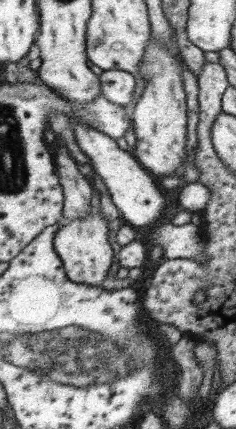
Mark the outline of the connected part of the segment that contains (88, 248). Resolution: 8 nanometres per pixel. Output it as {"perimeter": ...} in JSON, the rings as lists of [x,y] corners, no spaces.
{"perimeter":[[[90,210],[86,217],[63,219],[61,229],[54,237],[54,248],[58,253],[67,278],[77,284],[100,287],[107,278],[113,261],[113,250],[107,240],[107,224],[99,210]]]}

